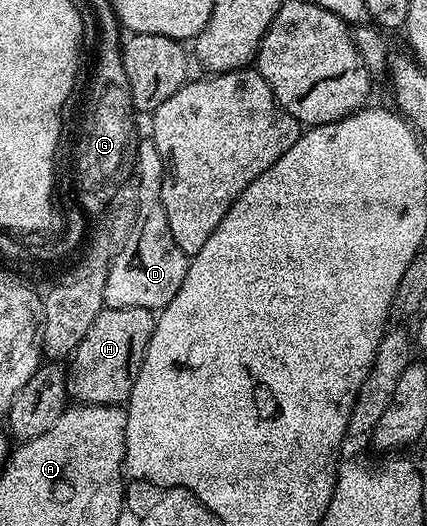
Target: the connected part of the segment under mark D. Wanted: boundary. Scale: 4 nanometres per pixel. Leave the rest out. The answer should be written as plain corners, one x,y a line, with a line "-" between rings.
152,138
138,142
135,147
135,186
137,189
137,212
135,225
111,269
107,273
105,307
127,309
142,307
144,311
160,312
179,293
183,277
189,268
189,259
175,245
171,237
171,225
167,225
167,213
163,209
161,190
165,180
165,162
159,157
159,149

